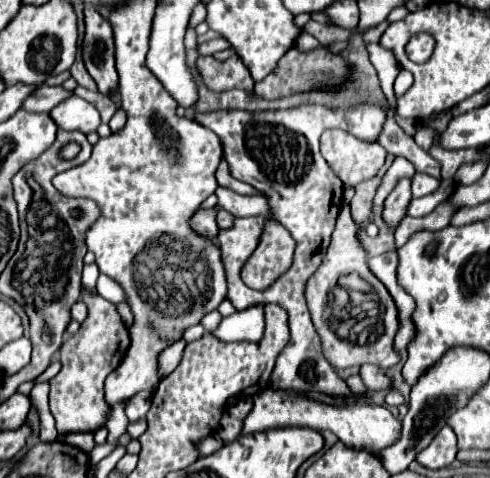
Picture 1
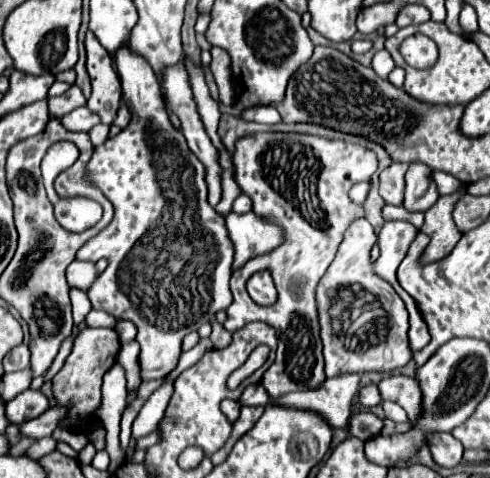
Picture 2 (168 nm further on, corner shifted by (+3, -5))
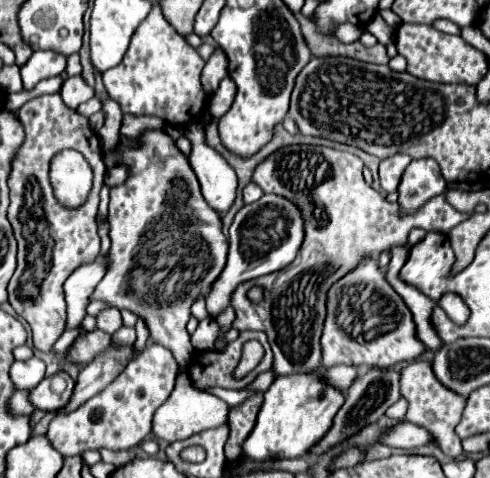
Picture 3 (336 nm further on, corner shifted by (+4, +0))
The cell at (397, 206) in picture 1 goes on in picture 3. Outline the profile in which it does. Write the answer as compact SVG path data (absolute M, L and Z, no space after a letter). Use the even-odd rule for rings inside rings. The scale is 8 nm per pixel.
M396 154L390 158L384 158L380 162L380 184L386 192L396 192L402 172L406 170L406 166L412 162L412 158L408 154Z

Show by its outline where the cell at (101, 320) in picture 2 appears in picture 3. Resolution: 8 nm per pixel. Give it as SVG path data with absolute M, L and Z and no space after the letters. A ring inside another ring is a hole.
M108 308L108 310L100 312L96 316L96 322L98 322L98 328L108 332L108 334L114 334L122 326L122 318L120 318L120 312L116 308Z

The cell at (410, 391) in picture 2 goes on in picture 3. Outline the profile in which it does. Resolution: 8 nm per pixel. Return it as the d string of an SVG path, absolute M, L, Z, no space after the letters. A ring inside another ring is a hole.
M424 360L410 362L402 370L400 384L402 384L402 396L410 404L406 420L412 422L412 424L424 426L432 434L432 438L436 440L436 444L442 448L444 454L448 454L452 458L458 458L462 454L462 444L460 444L460 438L458 438L454 428L458 426L458 422L462 418L462 412L464 412L464 406L466 406L466 398L456 394L454 390L442 386L438 382L438 378L434 376L434 372L432 372L432 364L424 362Z

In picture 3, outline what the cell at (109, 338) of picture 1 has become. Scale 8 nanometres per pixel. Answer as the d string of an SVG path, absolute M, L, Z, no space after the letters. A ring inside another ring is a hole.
M92 330L92 332L84 332L72 346L70 346L70 360L74 362L82 362L88 364L92 362L92 358L96 354L100 354L110 342L110 334L102 332L102 330Z

